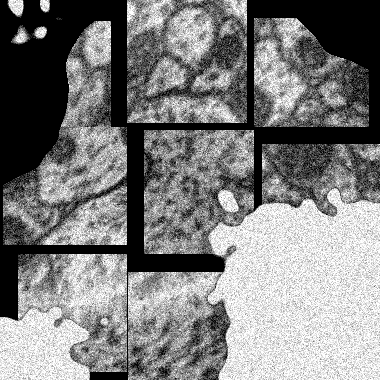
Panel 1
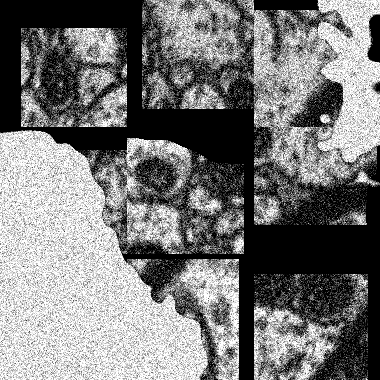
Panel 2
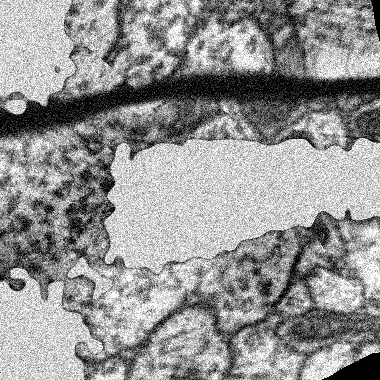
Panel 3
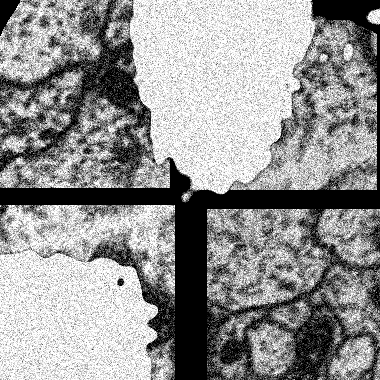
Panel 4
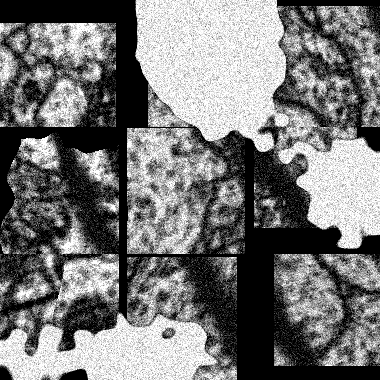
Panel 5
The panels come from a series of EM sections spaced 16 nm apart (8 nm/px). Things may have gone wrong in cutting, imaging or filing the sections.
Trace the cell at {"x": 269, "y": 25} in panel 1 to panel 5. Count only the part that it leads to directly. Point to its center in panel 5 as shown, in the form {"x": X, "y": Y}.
{"x": 18, "y": 42}

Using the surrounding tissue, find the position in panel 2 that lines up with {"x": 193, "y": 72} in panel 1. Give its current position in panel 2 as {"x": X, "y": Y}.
{"x": 116, "y": 66}

